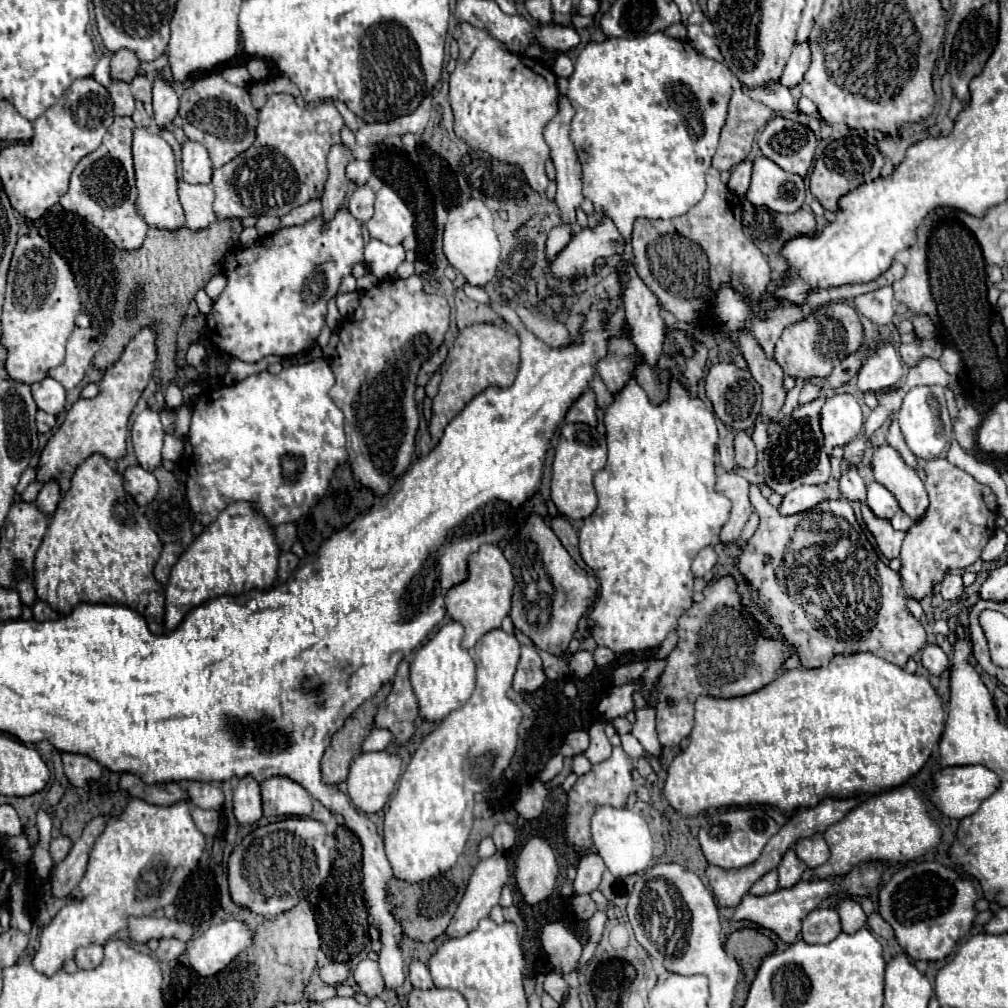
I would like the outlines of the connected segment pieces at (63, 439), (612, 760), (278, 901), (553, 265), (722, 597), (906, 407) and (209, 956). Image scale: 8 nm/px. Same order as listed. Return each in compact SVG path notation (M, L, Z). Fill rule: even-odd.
M150 328L140 330L130 344L126 346L120 360L102 374L100 380L100 394L92 400L76 400L72 408L66 412L64 422L56 428L56 432L46 442L40 462L36 480L50 482L58 480L60 492L64 494L70 486L72 472L90 456L102 454L106 460L120 460L126 454L126 438L128 438L128 420L130 414L144 392L148 380L154 372L156 360L156 334Z
M622 746L612 750L612 756L600 764L594 764L588 774L578 776L578 782L568 792L566 802L566 816L564 816L564 830L566 830L566 842L572 846L578 854L586 856L592 852L592 834L590 834L590 818L596 810L596 806L616 806L624 808L628 794L630 794L630 772L634 768L634 760L622 750Z
M286 818L252 830L240 846L234 848L228 862L228 882L232 900L256 914L274 918L310 892L314 892L330 874L332 852L326 846L326 828L312 818Z
M604 218L594 230L586 228L578 234L574 234L572 242L556 256L554 262L550 262L550 274L554 278L584 278L588 274L596 272L594 260L598 256L612 256L614 252L622 254L624 242L618 234L612 220ZM610 240L618 240L620 244L610 246Z
M720 576L706 584L704 600L692 604L678 622L678 644L668 654L668 664L658 678L656 710L658 740L664 748L678 746L694 726L694 702L700 694L734 698L760 690L770 684L782 664L796 654L796 648L784 638L766 638L758 622L742 606L738 582L732 576Z
M916 386L906 392L904 402L900 406L900 430L912 454L922 460L938 458L940 452L950 446L952 422L948 416L942 386Z
M226 920L210 926L204 934L188 942L188 958L200 976L224 970L240 952L252 946L254 930L242 920Z

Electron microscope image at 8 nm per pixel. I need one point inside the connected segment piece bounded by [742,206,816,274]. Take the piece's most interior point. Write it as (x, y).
(769, 230)

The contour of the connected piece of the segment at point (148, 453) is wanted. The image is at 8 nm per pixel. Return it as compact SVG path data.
M146 408L142 410L134 424L132 424L132 442L134 442L134 450L138 456L138 464L146 470L152 470L156 466L160 466L162 456L162 438L164 438L164 426L160 422L160 414Z

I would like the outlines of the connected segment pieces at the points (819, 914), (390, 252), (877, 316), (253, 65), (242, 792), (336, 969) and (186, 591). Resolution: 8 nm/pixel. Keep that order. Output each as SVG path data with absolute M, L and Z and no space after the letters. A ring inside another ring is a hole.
M816 908L804 920L800 936L808 944L828 944L840 932L842 932L842 928L840 928L840 918L838 918L836 910L832 910L832 908Z
M372 238L364 246L364 264L380 280L392 278L398 264L404 262L404 256L406 256L406 252L404 252L402 244L388 246L388 244Z
M890 286L856 296L856 310L870 318L874 324L890 324L894 316L894 294Z
M250 60L246 64L246 68L254 80L266 80L268 78L268 66L264 60Z
M250 776L238 782L232 802L234 802L234 816L240 826L252 826L262 818L260 784Z
M330 962L320 968L320 978L332 986L346 982L348 974L350 974L350 966L346 962Z
M246 502L230 504L174 564L166 586L166 628L174 630L192 608L212 598L240 596L250 590L268 590L276 582L276 570L278 544L268 520Z

